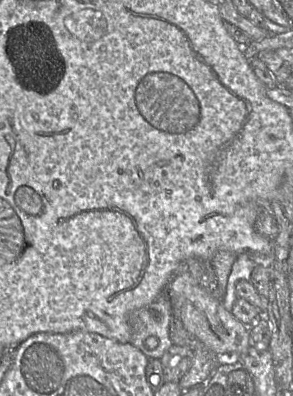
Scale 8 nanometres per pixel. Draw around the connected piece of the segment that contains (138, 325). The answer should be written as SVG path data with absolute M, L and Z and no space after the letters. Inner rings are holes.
M166 292L159 295L149 306L132 312L129 325L132 330L130 343L140 349L147 358L160 359L163 353L172 345L169 336L169 324L172 318L172 306ZM149 336L158 338L156 348L148 349L145 340Z

